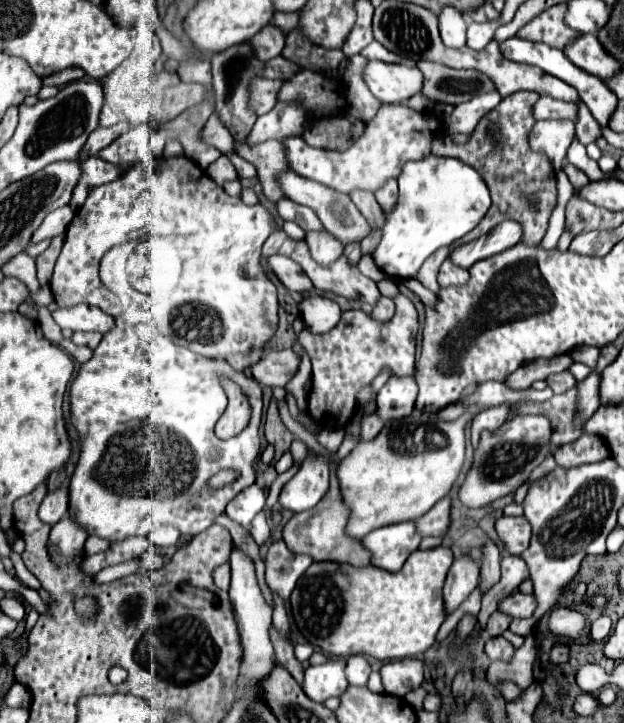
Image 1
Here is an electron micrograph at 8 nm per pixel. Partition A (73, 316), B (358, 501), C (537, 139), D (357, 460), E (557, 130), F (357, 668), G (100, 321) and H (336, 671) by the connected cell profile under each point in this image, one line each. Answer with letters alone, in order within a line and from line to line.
A G
B D
C E
F
H

